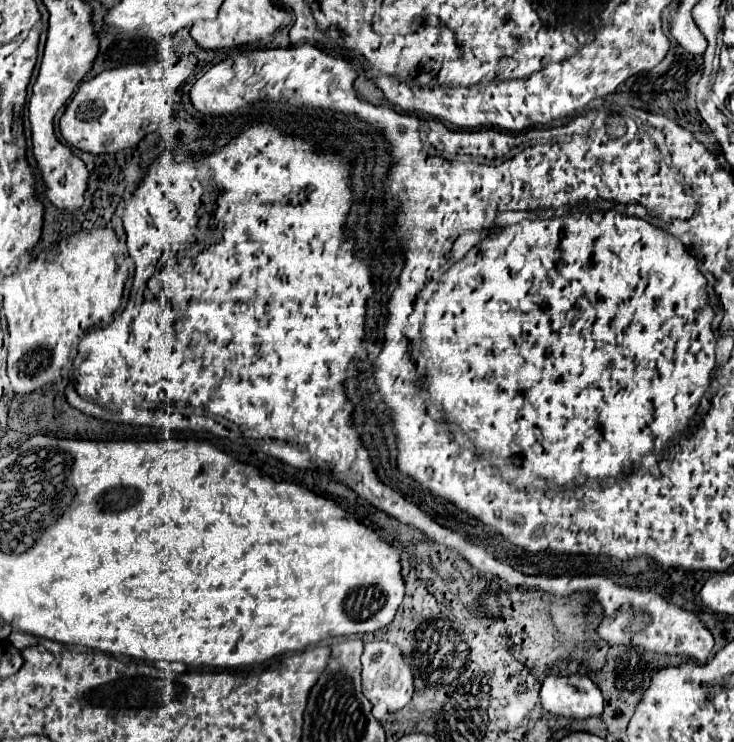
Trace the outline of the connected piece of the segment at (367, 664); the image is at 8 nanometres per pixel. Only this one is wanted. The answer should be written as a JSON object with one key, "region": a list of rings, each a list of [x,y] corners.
{"region":[[[368,642],[362,654],[362,694],[366,694],[372,704],[384,702],[390,712],[396,712],[410,702],[412,692],[412,674],[402,658],[402,652],[388,642]]]}

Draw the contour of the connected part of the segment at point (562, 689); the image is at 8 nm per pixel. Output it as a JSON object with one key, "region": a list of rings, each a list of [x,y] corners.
{"region":[[[548,676],[540,688],[542,706],[564,718],[592,718],[602,714],[602,694],[588,676]]]}

